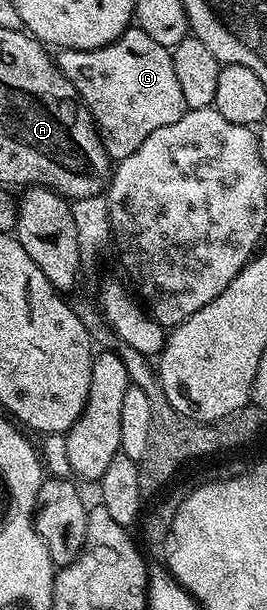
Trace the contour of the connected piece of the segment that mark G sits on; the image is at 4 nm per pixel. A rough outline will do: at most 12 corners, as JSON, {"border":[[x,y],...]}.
{"border":[[141,28],[57,68],[110,161],[187,111],[173,54]]}

